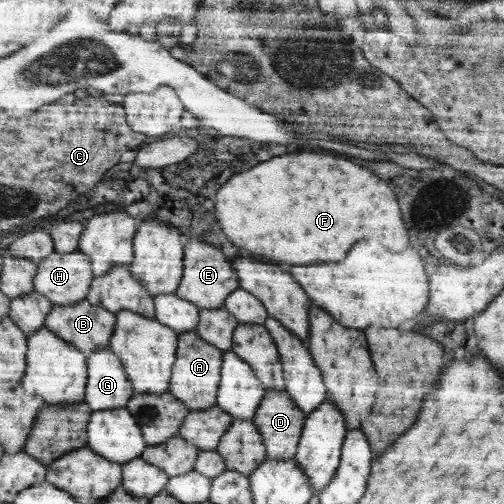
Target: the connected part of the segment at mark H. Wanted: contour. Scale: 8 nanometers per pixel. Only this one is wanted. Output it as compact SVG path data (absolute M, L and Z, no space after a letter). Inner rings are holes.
M55 252L37 265L33 290L46 296L54 306L70 306L87 298L93 282L91 258L86 253Z

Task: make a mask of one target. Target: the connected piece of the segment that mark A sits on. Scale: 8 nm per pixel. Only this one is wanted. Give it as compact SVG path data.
M196 330L178 334L178 358L171 375L170 392L176 400L183 401L190 412L206 410L218 403L219 384L222 382L223 353L204 341Z

